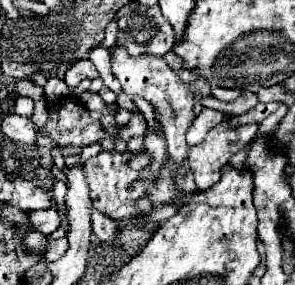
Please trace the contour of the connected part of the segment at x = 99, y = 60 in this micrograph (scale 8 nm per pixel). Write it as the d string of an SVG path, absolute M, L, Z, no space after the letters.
M98 46L98 50L90 50L90 60L96 66L104 86L108 86L114 94L120 94L120 82L116 82L116 78L112 78L112 70L110 70L110 52L102 46Z

